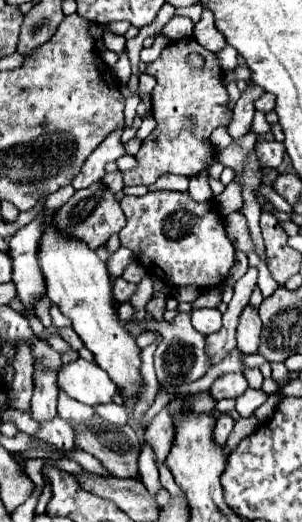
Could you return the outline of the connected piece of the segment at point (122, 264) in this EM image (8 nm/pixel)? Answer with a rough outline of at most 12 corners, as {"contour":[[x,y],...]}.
{"contour":[[120,247],[108,261],[108,273],[120,277],[134,253]]}

